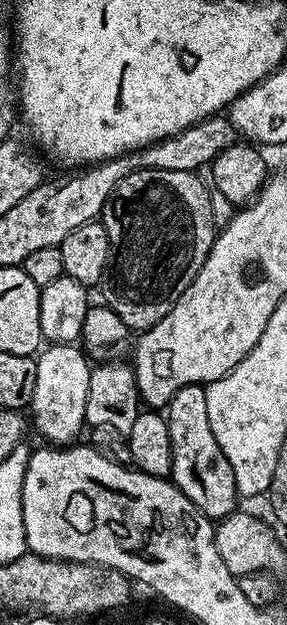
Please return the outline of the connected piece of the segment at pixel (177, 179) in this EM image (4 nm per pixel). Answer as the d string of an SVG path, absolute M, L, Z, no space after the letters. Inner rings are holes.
M135 169L109 195L101 214L109 235L107 271L101 282L106 308L112 309L128 330L151 329L181 299L201 271L217 236L217 222L211 206L211 189L198 172Z

